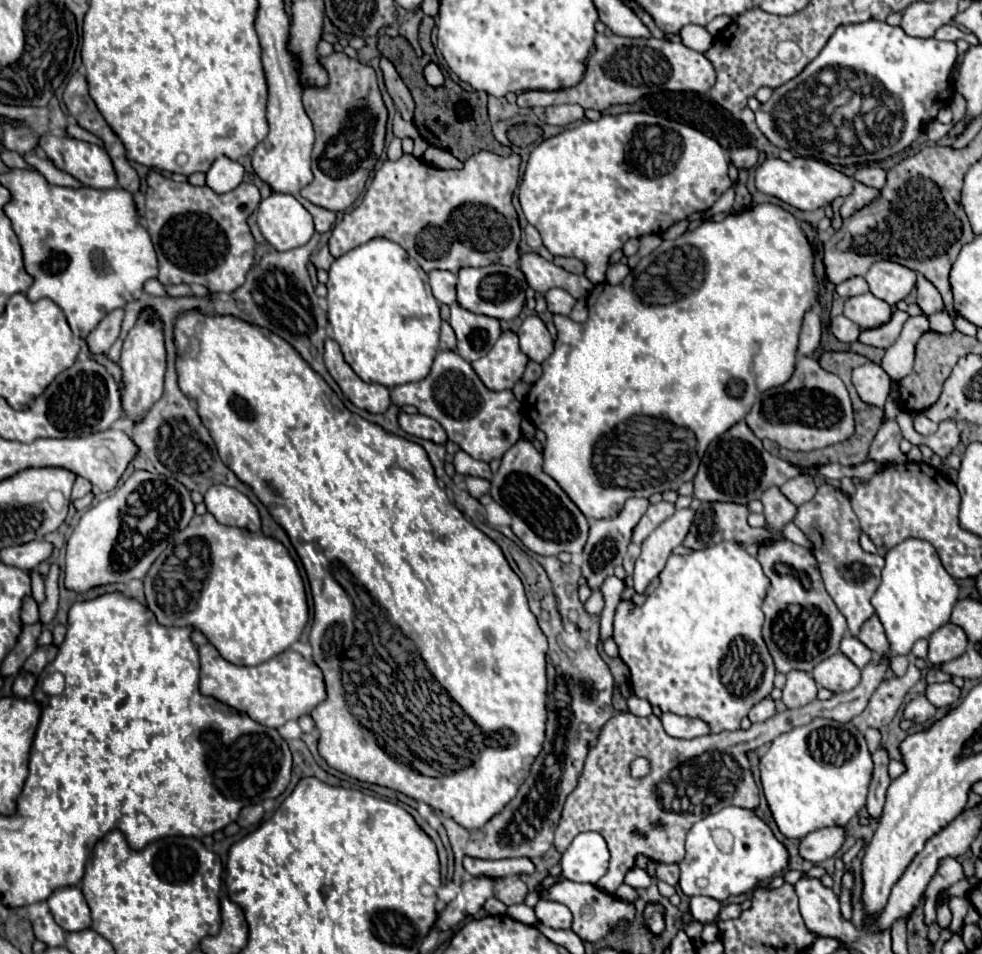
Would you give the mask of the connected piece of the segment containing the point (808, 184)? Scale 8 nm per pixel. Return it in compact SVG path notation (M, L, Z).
M768 158L756 168L756 188L768 196L776 196L778 200L800 208L800 210L818 210L828 206L836 198L844 198L852 194L854 188L852 176L846 176L844 172L832 168L830 164L824 164L816 158L794 158L792 162L784 162L780 158Z

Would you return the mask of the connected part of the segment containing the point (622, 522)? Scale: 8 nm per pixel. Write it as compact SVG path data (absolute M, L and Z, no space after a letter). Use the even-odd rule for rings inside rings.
M630 498L626 502L624 510L616 518L590 522L590 536L588 536L588 542L586 542L584 552L582 552L580 570L582 570L582 576L586 578L586 582L588 582L588 586L592 590L600 590L604 580L614 574L614 566L622 564L626 548L628 548L628 544L632 540L632 528L636 528L636 524L640 522L640 516L644 516L648 506L650 506L648 498Z

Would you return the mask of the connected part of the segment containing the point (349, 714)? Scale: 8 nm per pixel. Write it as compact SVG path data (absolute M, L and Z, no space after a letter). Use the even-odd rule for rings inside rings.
M192 310L178 316L174 340L178 346L176 368L182 392L188 398L196 400L198 414L204 426L210 430L224 464L228 464L228 468L232 468L232 472L254 490L272 518L286 530L294 550L304 564L308 578L312 580L314 624L310 630L310 646L314 650L314 662L324 674L328 692L326 700L312 710L312 718L320 732L320 756L334 770L344 772L360 782L372 782L398 790L418 802L432 806L434 810L440 810L442 814L448 814L468 830L482 828L516 796L520 784L528 776L534 758L542 750L546 720L546 636L542 634L536 616L530 612L524 586L506 562L500 546L484 532L480 532L470 520L466 520L464 514L452 504L446 492L438 486L434 468L422 446L406 438L388 434L380 426L366 422L362 416L350 412L326 384L326 380L316 374L302 360L302 356L280 336L272 334L266 328L242 322L234 316L208 318ZM478 664L482 664L484 668L478 670ZM448 700L452 700L460 708L460 712L438 708L444 702L444 706L448 706Z

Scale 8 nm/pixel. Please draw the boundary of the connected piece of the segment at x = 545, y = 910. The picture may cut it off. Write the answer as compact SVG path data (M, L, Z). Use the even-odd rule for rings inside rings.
M540 900L534 908L536 912L536 918L550 926L550 928L562 928L562 930L568 930L572 926L572 912L560 904L560 902L554 902L554 900Z

